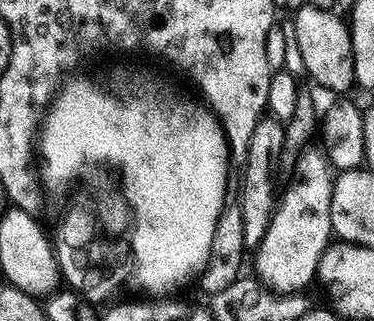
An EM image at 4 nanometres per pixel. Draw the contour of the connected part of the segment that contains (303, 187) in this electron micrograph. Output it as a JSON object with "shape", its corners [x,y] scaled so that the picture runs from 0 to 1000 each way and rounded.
{"shape":[[[826,452],[816,458],[789,495],[794,511],[794,548],[773,586],[759,586],[749,611],[741,651],[730,664],[730,685],[703,738],[698,760],[684,766],[687,847],[684,866],[719,897],[722,907],[749,913],[799,913],[816,891],[842,869],[848,829],[858,810],[858,791],[882,766],[890,732],[890,679],[885,676],[885,614],[890,611],[890,573],[896,567],[896,526],[880,511],[866,467],[856,455]]]}

